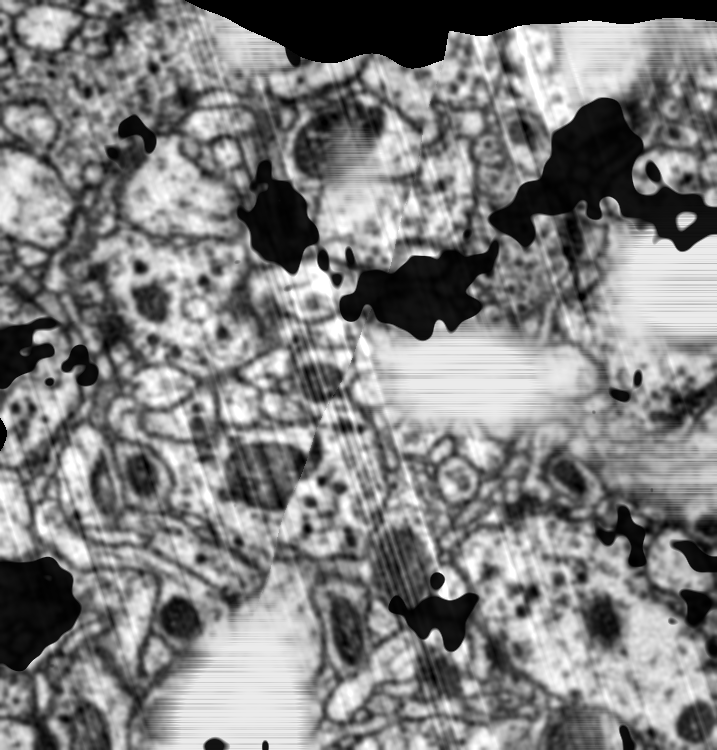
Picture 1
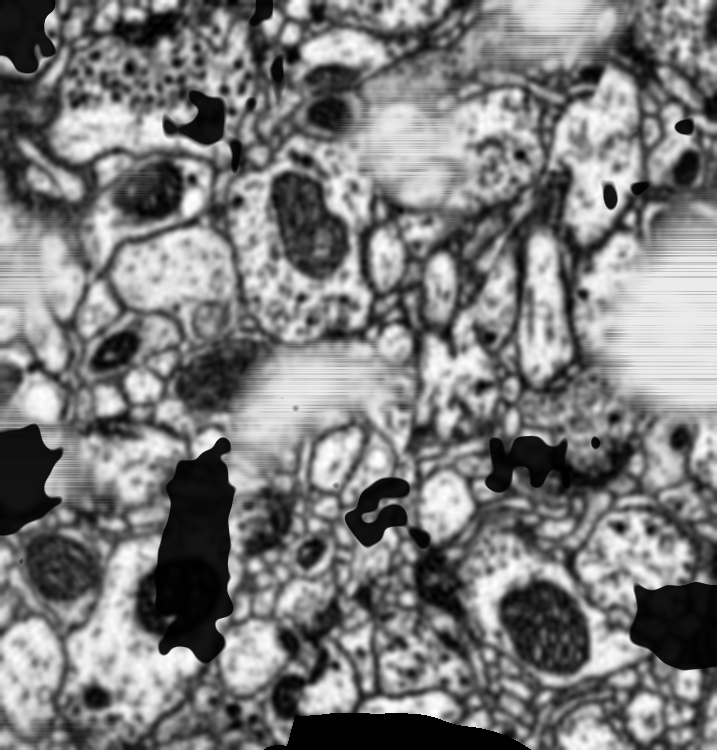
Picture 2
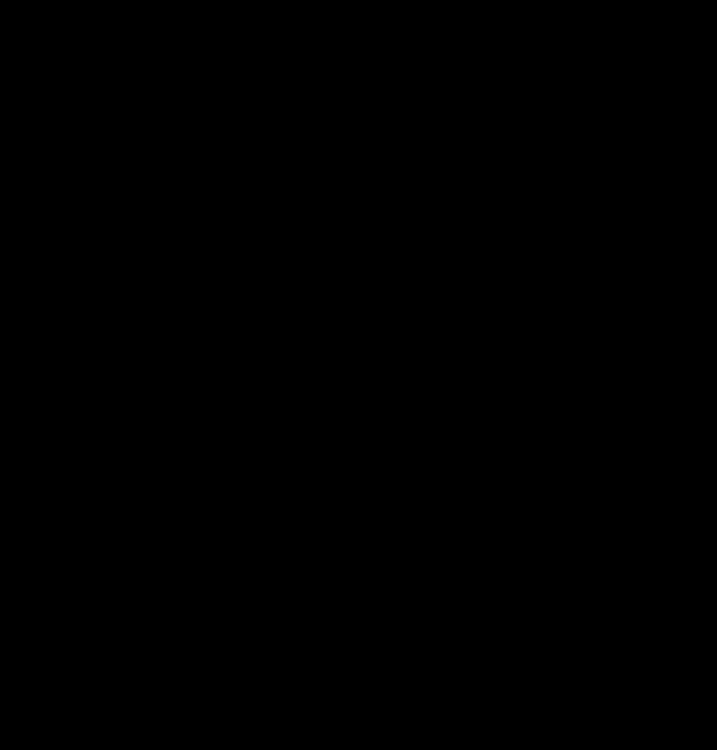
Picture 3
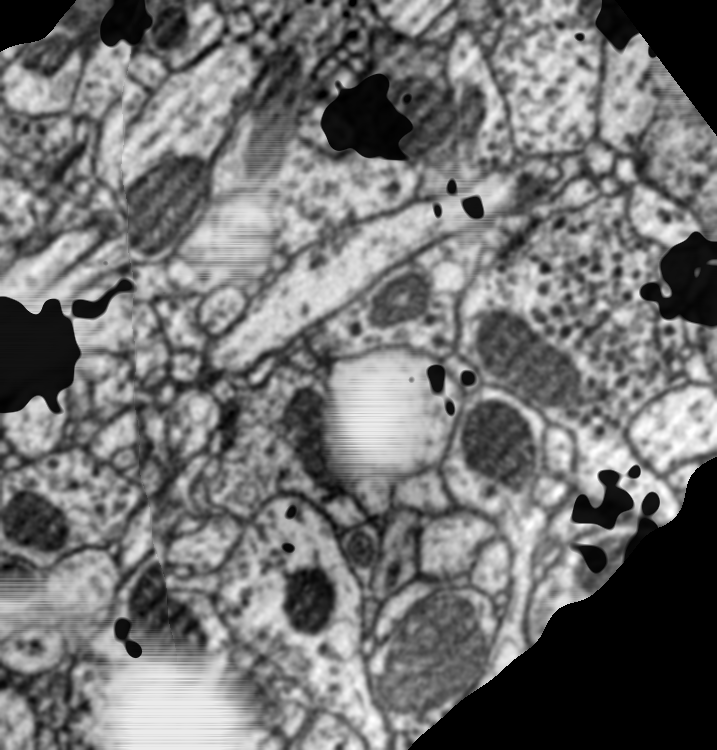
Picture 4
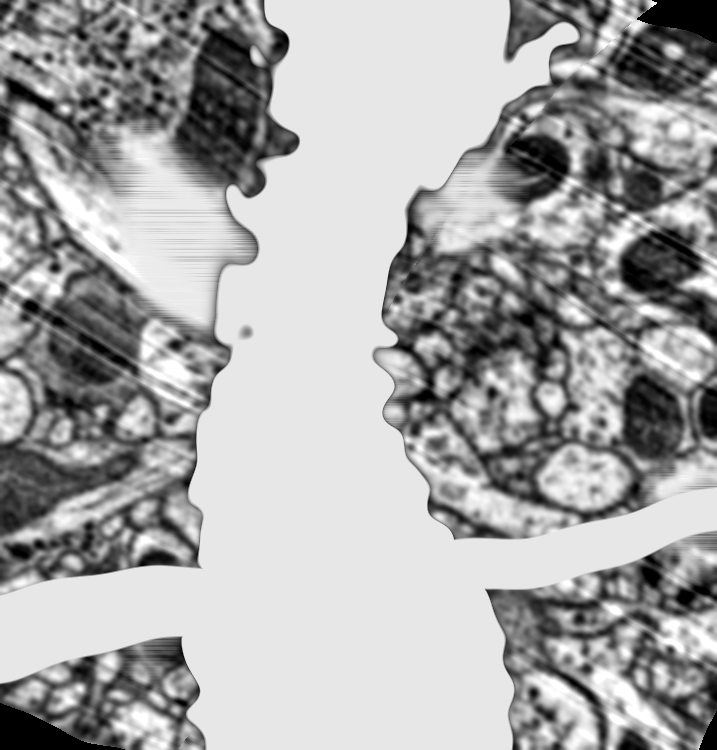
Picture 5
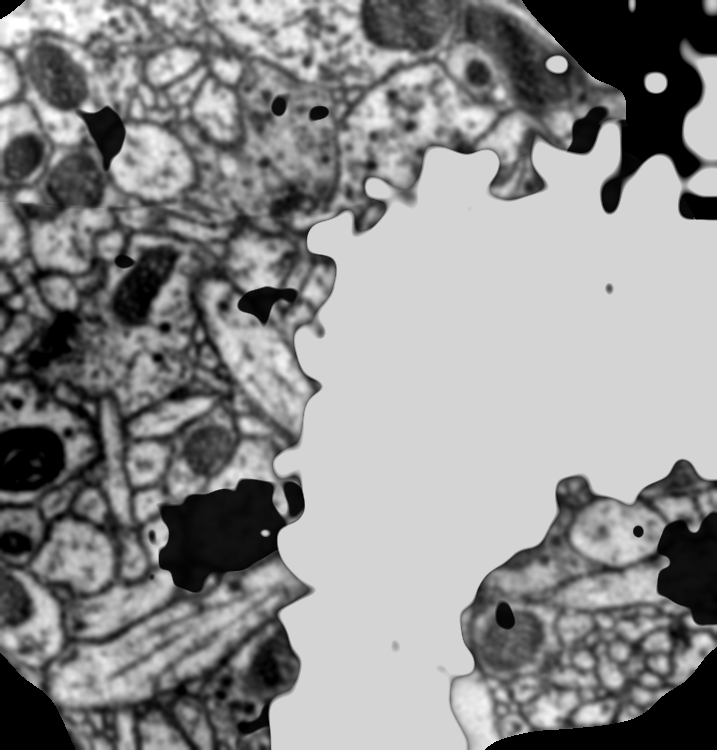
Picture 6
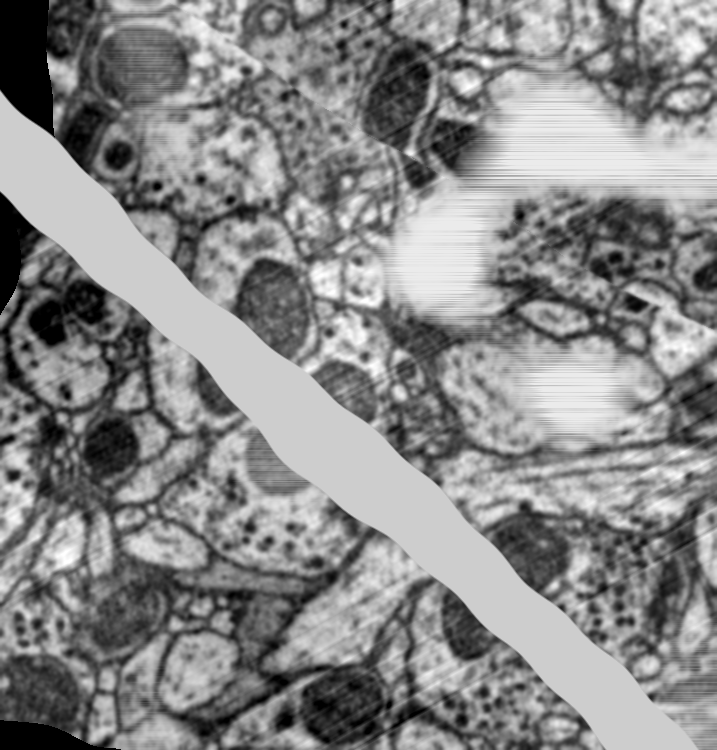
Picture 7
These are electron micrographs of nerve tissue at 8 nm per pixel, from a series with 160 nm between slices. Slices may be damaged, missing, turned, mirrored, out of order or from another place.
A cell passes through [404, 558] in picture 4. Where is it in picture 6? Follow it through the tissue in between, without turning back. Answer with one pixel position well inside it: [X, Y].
[17, 534]

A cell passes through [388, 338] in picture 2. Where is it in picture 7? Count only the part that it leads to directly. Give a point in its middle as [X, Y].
[365, 273]

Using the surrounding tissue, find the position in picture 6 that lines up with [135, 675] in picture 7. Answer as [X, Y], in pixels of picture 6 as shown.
[665, 502]

